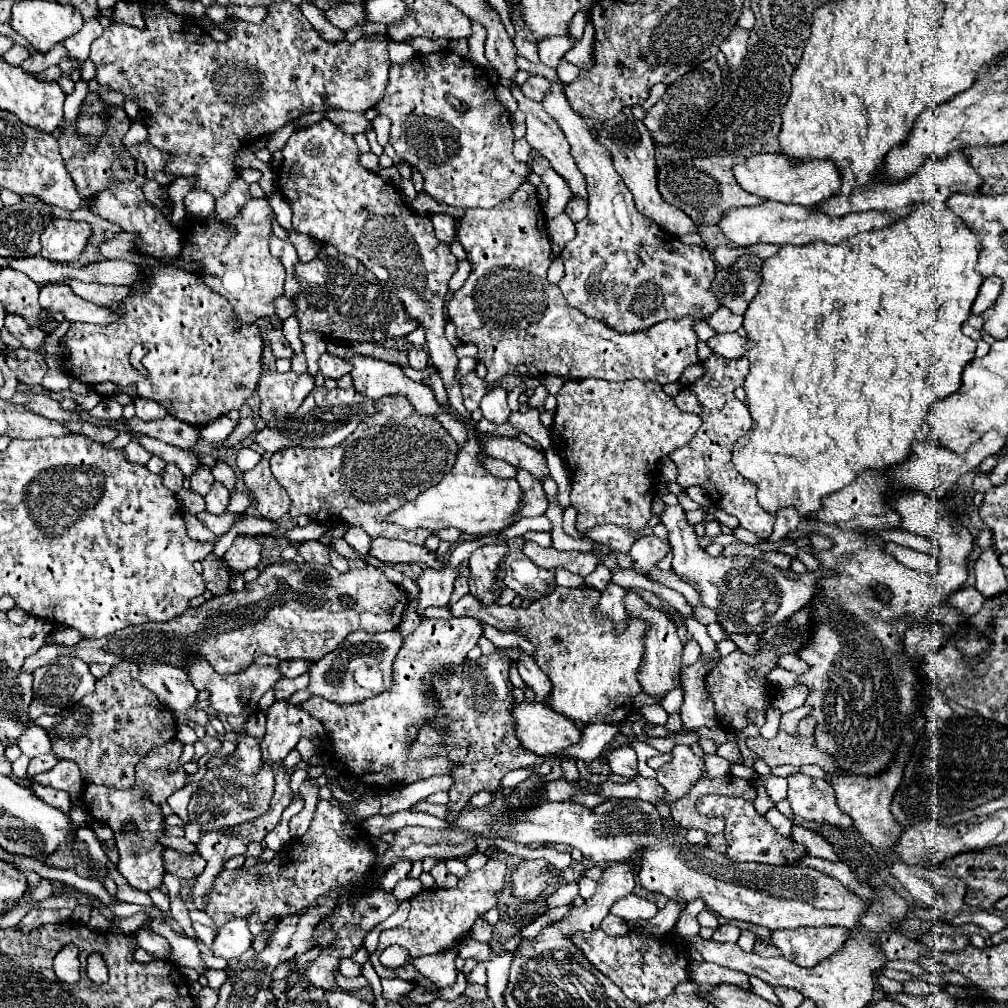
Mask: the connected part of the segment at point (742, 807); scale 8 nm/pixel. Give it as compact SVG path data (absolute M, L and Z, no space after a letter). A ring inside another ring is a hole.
M702 796L696 802L696 810L704 816L722 816L726 820L724 836L726 836L726 854L732 860L738 862L762 862L762 864L772 864L772 866L794 866L798 864L804 856L808 856L806 848L792 838L780 836L774 826L764 820L762 814L756 812L754 804L750 800L740 800L740 798L730 798L730 796Z

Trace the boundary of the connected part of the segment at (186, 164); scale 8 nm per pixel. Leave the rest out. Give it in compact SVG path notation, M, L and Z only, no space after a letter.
M288 2L272 4L266 20L258 26L238 20L234 34L224 44L216 44L208 34L202 34L200 27L188 26L174 14L146 18L144 30L126 24L112 26L114 28L104 30L90 50L90 60L96 64L96 80L110 90L124 92L126 98L136 98L140 108L152 114L146 120L150 144L172 156L168 170L182 176L198 176L196 188L210 192L214 198L224 196L228 186L238 178L234 152L244 144L268 136L310 112L328 108L366 112L380 102L386 90L390 68L386 36L372 40L360 38L356 42L326 42L304 18L300 8Z

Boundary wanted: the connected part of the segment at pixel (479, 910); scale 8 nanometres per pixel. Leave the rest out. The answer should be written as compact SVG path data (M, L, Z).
M492 858L486 862L484 868L476 870L476 872L468 872L456 888L450 888L450 890L422 890L420 894L412 896L410 898L410 914L408 914L408 920L392 930L382 930L380 932L380 942L378 942L378 948L376 952L370 956L370 962L374 964L374 970L380 978L402 978L402 980L408 980L408 982L414 982L414 984L420 984L424 986L426 990L430 992L438 992L440 988L434 986L428 978L424 978L416 968L410 968L410 964L406 968L398 968L398 970L390 970L390 968L384 968L380 964L380 954L384 948L392 946L392 944L400 944L404 946L412 958L418 958L418 956L426 956L426 954L436 954L436 952L444 952L452 946L456 946L464 936L468 936L468 932L472 930L474 922L478 916L482 916L486 910L490 910L496 902L498 902L498 894L504 886L504 878L506 878L506 864Z

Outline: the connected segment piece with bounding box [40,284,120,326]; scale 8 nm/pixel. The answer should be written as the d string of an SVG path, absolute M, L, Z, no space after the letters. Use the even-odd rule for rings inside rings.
M48 284L40 290L40 306L52 312L62 312L68 322L88 322L108 326L120 318L120 312L112 312L106 306L88 302L72 292L66 284Z

